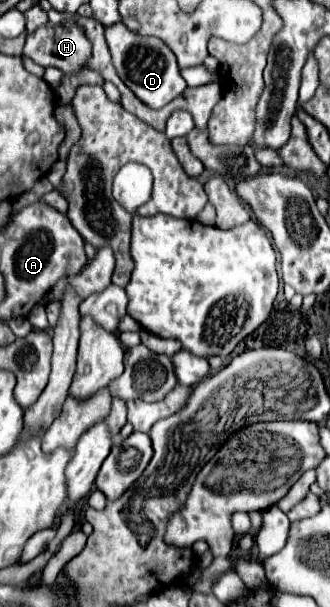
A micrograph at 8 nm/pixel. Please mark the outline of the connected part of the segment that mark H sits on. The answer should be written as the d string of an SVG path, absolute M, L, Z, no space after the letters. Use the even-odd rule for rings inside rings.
M46 23L26 35L24 55L42 67L56 67L62 73L78 73L86 67L88 55L92 55L92 43L76 23L64 23L64 27Z

